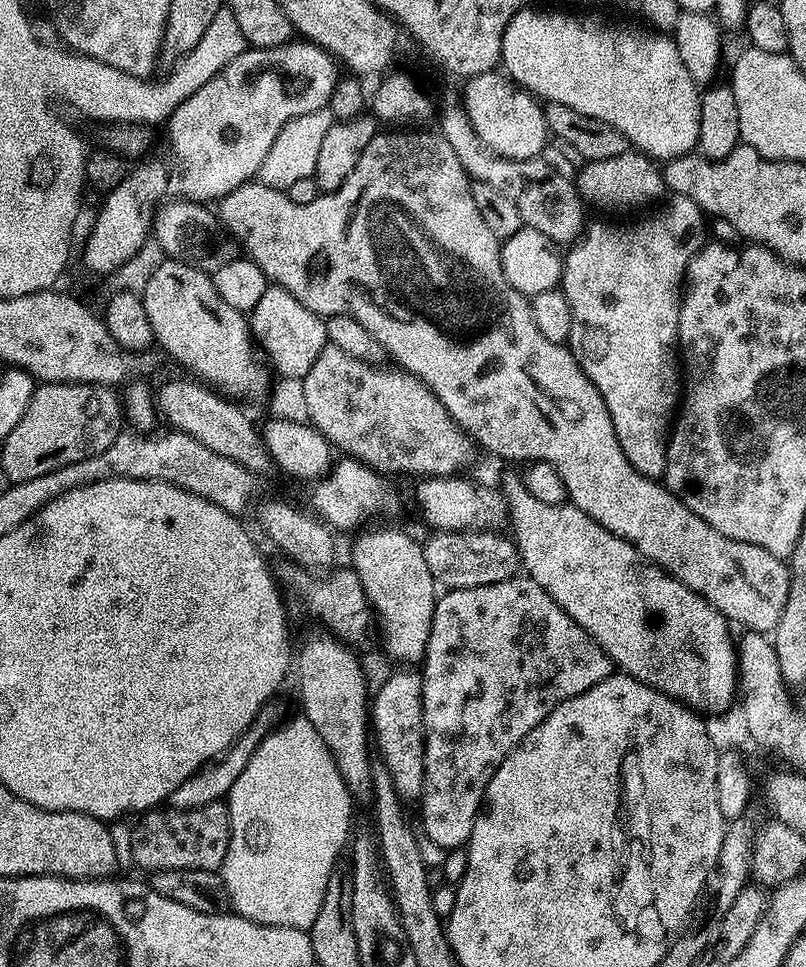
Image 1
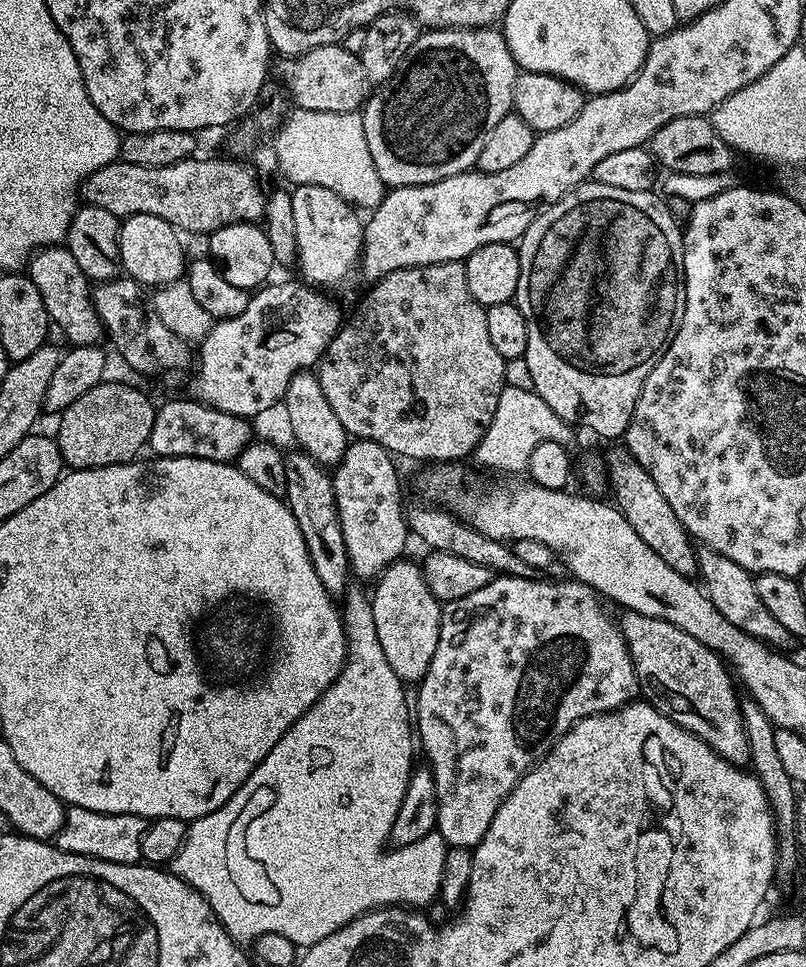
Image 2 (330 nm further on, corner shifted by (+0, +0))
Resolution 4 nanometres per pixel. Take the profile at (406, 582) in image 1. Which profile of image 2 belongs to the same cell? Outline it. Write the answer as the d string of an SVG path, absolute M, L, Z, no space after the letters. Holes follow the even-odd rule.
M305 370L290 378L290 386L286 386L286 394L282 401L282 409L288 415L288 428L297 440L299 451L308 455L314 462L323 466L335 466L346 454L350 437L348 431L338 422L330 402L326 402L326 393L322 390L322 382L315 371Z

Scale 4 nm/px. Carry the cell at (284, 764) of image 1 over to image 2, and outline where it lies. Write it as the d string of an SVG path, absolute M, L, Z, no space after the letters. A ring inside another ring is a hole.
M360 582L349 583L342 595L342 615L344 617L344 636L348 639L348 659L344 662L344 668L338 674L338 678L332 683L328 689L321 694L318 702L314 702L314 706L310 706L310 710L306 710L306 714L302 714L302 718L298 718L298 722L294 722L294 726L290 726L290 730L286 730L286 734L282 734L282 738L274 746L274 750L270 750L270 754L266 754L266 758L262 758L262 762L250 774L250 778L246 778L246 782L240 789L232 795L224 805L218 810L214 810L210 814L206 814L202 818L191 821L188 824L188 832L184 835L182 846L178 850L178 854L170 862L171 871L175 872L180 880L185 880L194 890L198 890L198 894L202 894L202 898L206 898L206 902L210 906L210 910L214 910L216 921L218 921L228 933L232 935L232 939L237 942L254 942L262 934L286 934L286 938L290 938L290 942L294 942L297 946L307 946L309 944L317 944L322 942L322 938L326 938L330 934L334 934L334 930L342 930L342 926L346 926L354 918L358 918L363 912L371 912L374 908L383 908L385 906L407 906L413 910L423 909L423 904L428 904L440 892L440 883L444 880L444 867L448 864L448 855L450 849L445 844L440 833L434 831L426 838L422 838L418 842L410 842L410 846L399 850L387 850L384 852L384 844L389 843L388 835L390 834L390 826L394 826L394 818L398 818L398 806L402 806L402 798L406 794L406 786L408 785L408 775L412 773L414 761L412 761L412 744L414 748L414 720L410 715L410 696L404 693L406 688L405 681L398 678L398 674L394 674L394 669L390 667L390 662L386 662L386 653L382 651L382 645L378 642L378 629L374 626L374 610L372 609L372 601L369 593L364 592L365 585Z

